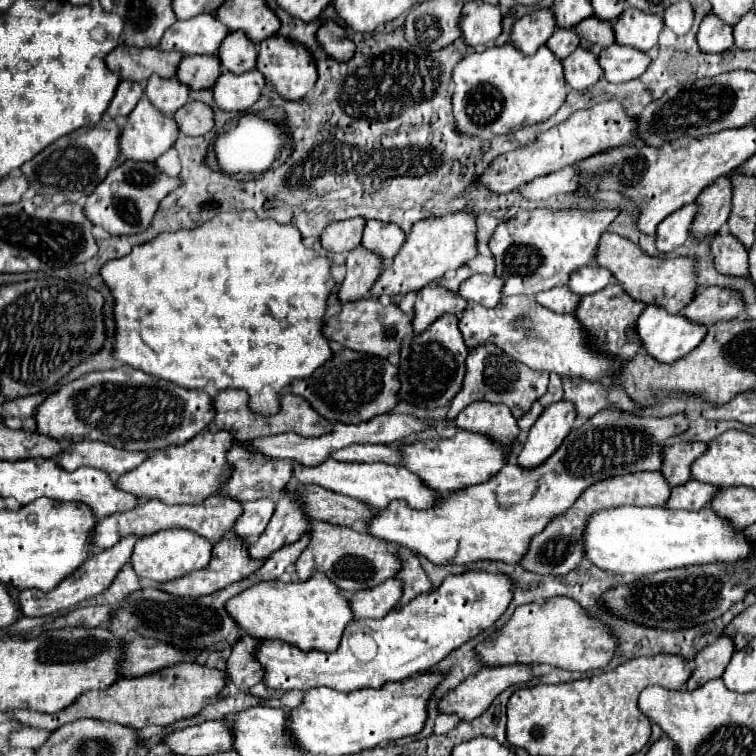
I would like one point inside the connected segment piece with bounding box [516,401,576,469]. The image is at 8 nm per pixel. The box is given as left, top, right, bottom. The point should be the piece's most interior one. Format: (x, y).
(554, 424)

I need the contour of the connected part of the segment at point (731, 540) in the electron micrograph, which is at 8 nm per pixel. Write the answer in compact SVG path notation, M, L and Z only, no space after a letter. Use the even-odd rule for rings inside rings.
M614 507L594 513L584 525L584 555L598 569L626 575L650 575L656 571L714 561L732 563L752 551L742 531L734 529L712 509L670 511L666 507Z

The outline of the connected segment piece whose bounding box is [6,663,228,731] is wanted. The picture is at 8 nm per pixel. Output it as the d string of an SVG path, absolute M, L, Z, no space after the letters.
M180 663L180 665L158 669L142 677L120 677L120 681L110 685L110 689L104 689L102 693L98 691L82 693L82 697L78 697L74 705L68 705L66 709L54 715L38 713L38 711L24 711L24 709L10 711L6 715L26 727L38 727L44 731L54 731L78 719L110 721L110 723L126 725L138 731L144 725L170 725L180 719L198 715L204 707L204 699L216 697L226 683L228 683L228 677L222 671L206 669L204 665L198 665L198 663Z

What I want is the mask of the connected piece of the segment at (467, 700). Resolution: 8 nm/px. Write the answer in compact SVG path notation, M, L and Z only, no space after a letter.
M506 665L506 667L484 667L480 669L480 673L474 673L472 677L464 679L456 689L448 691L440 703L438 703L438 711L440 713L450 713L450 715L456 715L460 721L472 721L476 717L480 717L488 707L490 703L510 685L514 683L524 683L524 681L530 681L534 675L530 673L530 667L528 665Z

